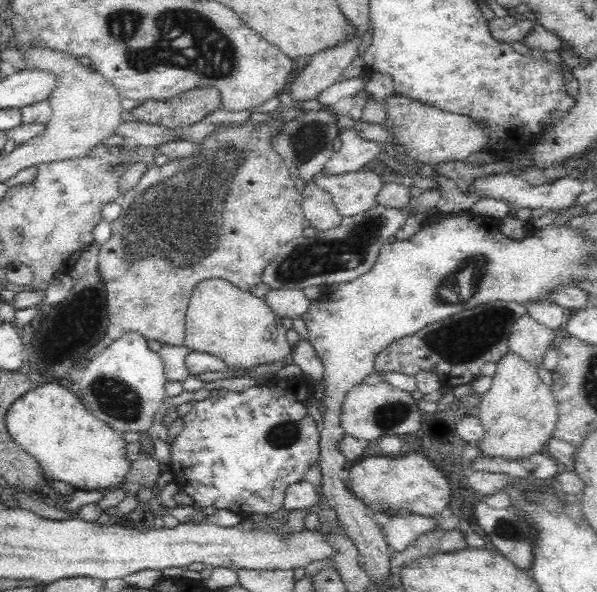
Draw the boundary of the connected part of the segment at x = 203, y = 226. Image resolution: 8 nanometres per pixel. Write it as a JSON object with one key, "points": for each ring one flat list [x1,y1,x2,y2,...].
{"points":[[279,108,281,116,269,122,254,124,250,120,241,124,213,124,215,130,209,132,202,142,197,144,191,156,181,156,169,159,167,164,153,166,143,175,141,182,129,192,119,198,121,203,121,216,110,224,111,234,106,243,99,247,99,257,97,266,97,279,101,281,101,286,105,289,105,302,107,303,107,318,109,322,118,324,122,328,140,332,147,340,158,340,162,345,181,346,183,336,185,336,185,315,188,309,189,299,193,296,193,291,197,285,204,280,223,279,235,288,250,291,253,286,262,282,265,268,273,262,273,258,279,254,281,247,290,240,299,238,303,234,303,222,305,215,301,211,301,193,295,188,294,179,289,173,289,162,277,152,276,138,284,131,289,124,289,118,285,117,285,112,291,109]]}

